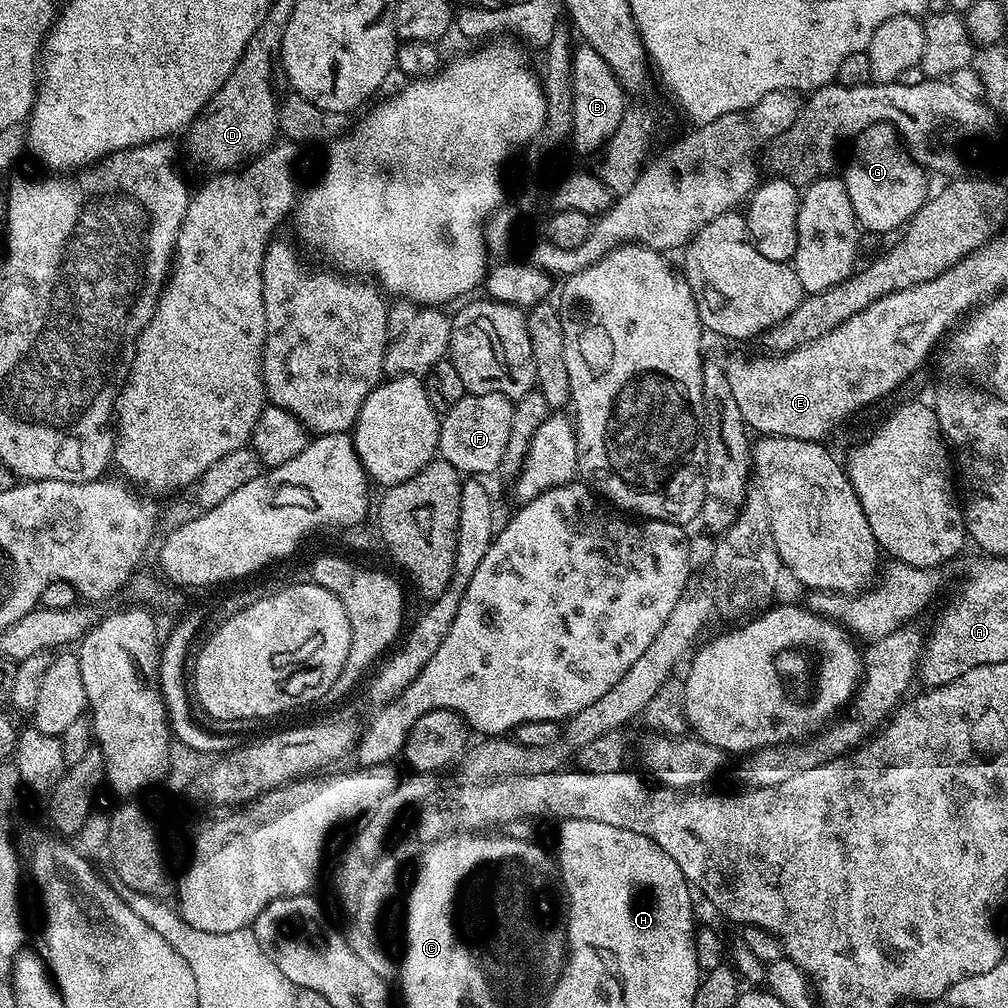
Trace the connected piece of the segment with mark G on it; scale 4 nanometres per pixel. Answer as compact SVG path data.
M872 124L851 141L852 157L842 171L846 194L850 194L850 206L854 206L857 225L872 234L895 233L903 229L912 215L930 195L924 181L925 169L912 158L912 153L902 143L891 124Z

